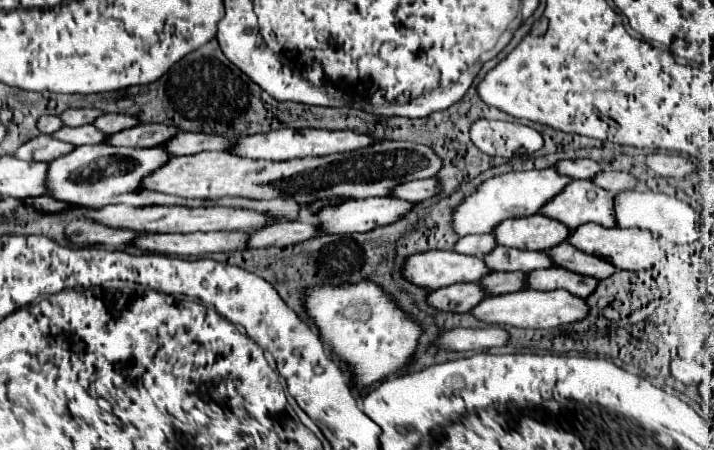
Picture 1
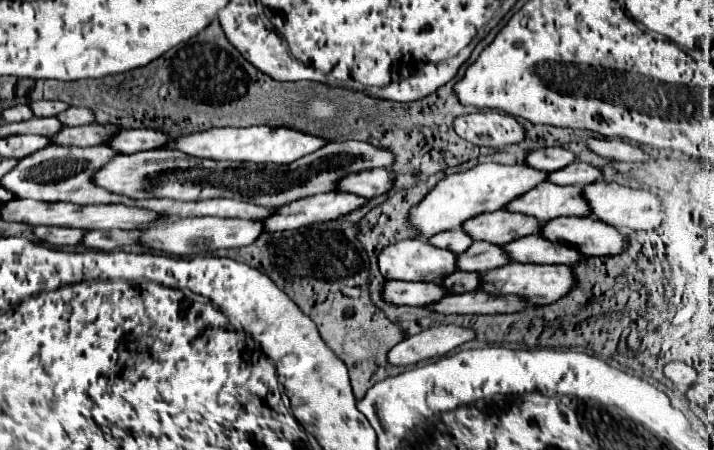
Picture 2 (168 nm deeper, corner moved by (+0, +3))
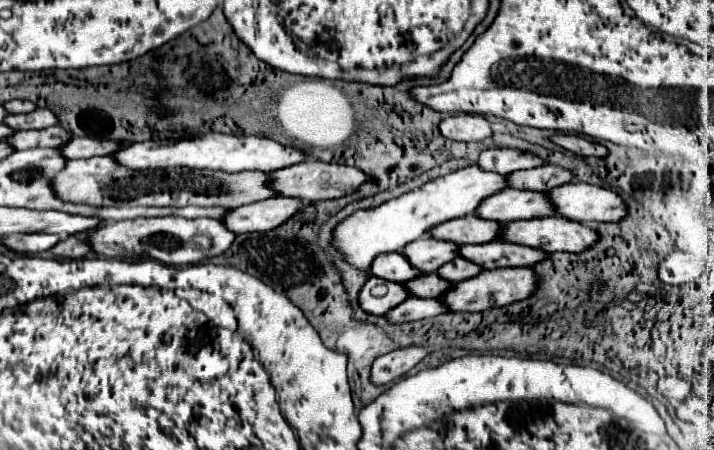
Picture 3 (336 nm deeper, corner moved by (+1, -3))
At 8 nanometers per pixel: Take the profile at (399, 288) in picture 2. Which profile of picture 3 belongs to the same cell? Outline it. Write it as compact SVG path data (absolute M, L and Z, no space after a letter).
M371 276L359 290L359 306L367 314L383 316L387 310L391 310L391 306L397 306L399 302L403 302L403 298L409 298L403 286L375 278L375 276Z

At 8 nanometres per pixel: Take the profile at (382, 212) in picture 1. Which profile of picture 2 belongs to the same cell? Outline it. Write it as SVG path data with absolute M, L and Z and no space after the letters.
M330 192L330 194L310 196L310 198L286 204L284 208L278 208L272 220L264 220L264 226L270 232L298 230L302 226L310 226L316 222L338 220L362 208L366 202L368 202L366 198L348 194L348 192Z

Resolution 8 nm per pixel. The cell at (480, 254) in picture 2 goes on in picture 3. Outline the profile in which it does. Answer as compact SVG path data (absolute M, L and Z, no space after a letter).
M455 258L453 262L447 262L447 264L443 264L439 270L437 270L437 274L443 278L443 280L447 280L447 282L451 282L451 284L455 284L455 282L461 282L463 278L473 278L475 274L479 274L481 270L479 270L479 266L475 266L473 262L463 262L463 258Z

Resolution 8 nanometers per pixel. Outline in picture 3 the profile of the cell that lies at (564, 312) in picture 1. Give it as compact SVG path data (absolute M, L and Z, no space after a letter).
M409 296L399 306L391 308L385 314L385 318L389 322L397 324L397 322L411 322L411 320L431 318L431 316L437 316L437 314L443 314L443 312L447 312L447 310L443 310L443 304L439 300L427 300L427 298Z

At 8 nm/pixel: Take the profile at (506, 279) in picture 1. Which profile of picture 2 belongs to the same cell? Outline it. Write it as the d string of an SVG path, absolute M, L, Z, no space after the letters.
M454 272L452 276L444 278L442 286L452 292L452 294L464 294L464 292L474 292L474 290L480 290L480 284L482 284L482 274L478 272Z

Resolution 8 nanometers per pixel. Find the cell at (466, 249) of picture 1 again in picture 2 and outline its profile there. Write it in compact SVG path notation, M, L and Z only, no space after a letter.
M452 230L452 232L440 232L432 238L428 238L428 242L436 244L436 248L448 248L456 254L462 254L470 248L472 238L464 230Z

